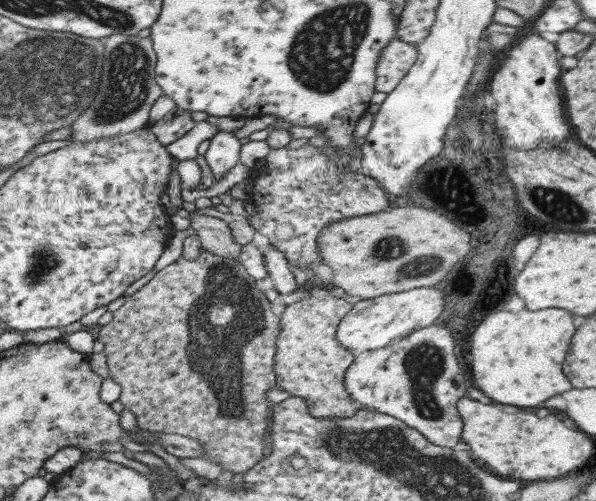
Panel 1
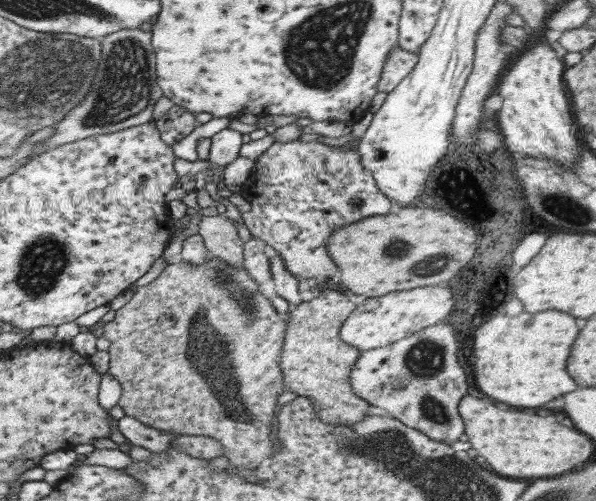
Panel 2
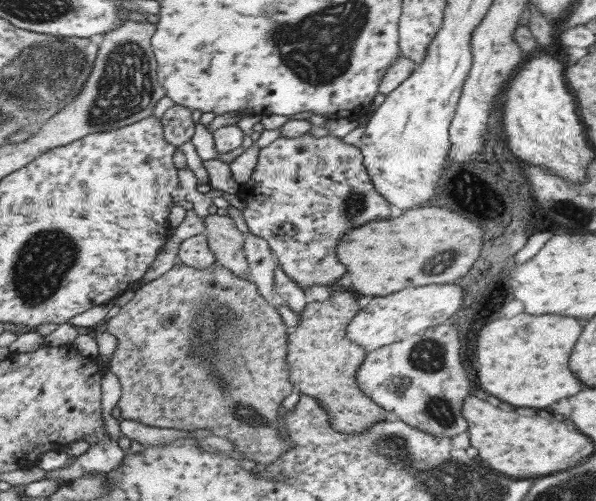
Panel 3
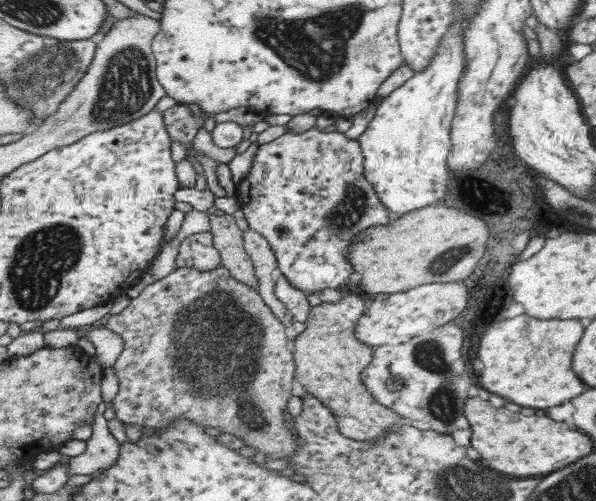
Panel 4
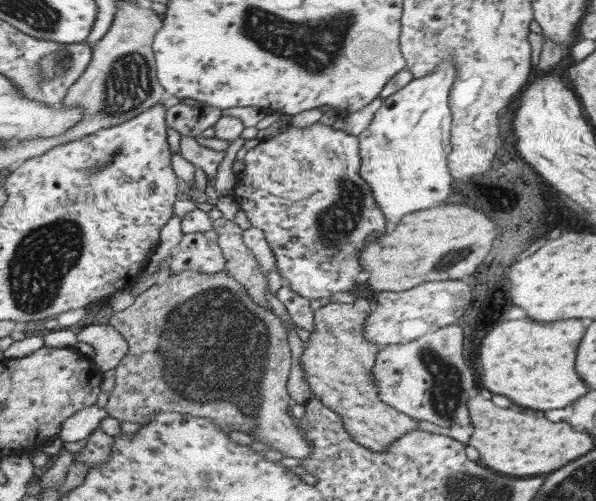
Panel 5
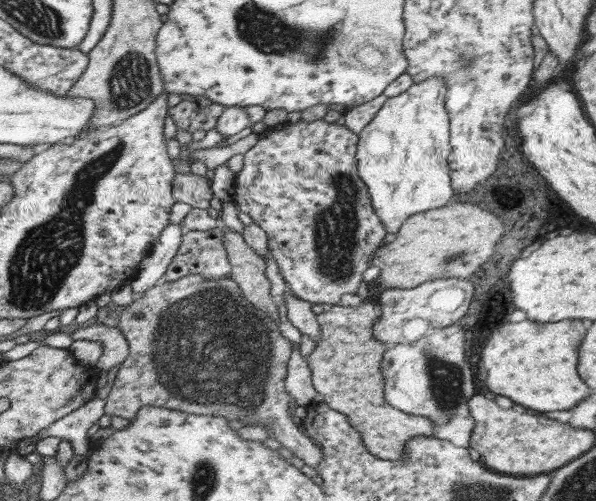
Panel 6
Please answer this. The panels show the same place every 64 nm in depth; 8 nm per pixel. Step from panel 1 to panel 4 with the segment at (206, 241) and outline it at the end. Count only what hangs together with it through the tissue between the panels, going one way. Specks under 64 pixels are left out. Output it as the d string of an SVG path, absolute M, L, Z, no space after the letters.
M213 214L211 226L211 232L215 236L215 248L221 252L223 268L229 268L237 280L259 290L261 282L255 270L255 262L247 252L245 232L235 224L235 218Z

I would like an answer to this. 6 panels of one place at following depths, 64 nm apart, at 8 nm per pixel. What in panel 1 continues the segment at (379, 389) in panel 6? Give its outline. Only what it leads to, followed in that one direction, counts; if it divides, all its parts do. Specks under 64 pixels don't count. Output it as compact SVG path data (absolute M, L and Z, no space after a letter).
M325 286L311 288L309 296L301 302L285 306L283 310L283 334L279 338L279 356L277 356L277 376L283 392L293 398L307 402L311 416L329 420L329 418L355 418L363 410L347 392L347 372L355 364L355 352L343 346L337 338L339 326L355 304L349 304L345 298L335 298L327 292Z

